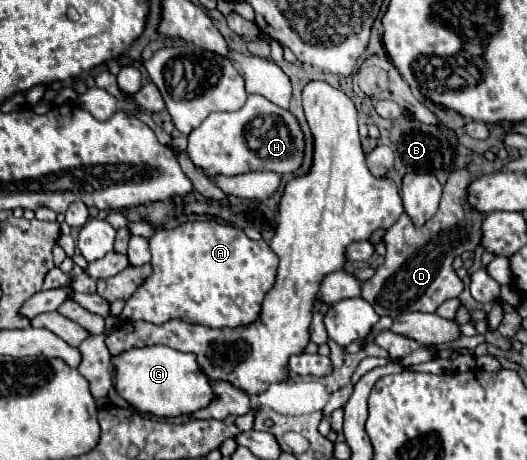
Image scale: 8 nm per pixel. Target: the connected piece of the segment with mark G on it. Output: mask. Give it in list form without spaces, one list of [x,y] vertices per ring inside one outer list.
[[[152,345],[128,349],[126,353],[118,353],[118,357],[112,355],[110,361],[116,369],[116,393],[142,413],[156,417],[178,417],[206,407],[214,397],[210,381],[198,369],[192,353],[182,353],[166,345]]]

